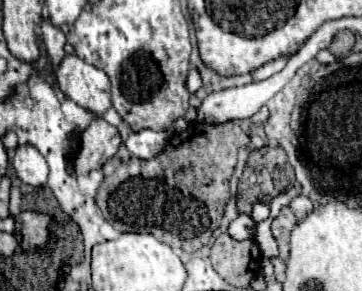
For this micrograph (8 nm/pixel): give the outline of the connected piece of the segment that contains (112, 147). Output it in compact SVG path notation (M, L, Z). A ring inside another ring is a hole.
M100 118L100 122L92 122L82 132L82 144L80 152L74 160L74 172L76 176L84 176L92 170L98 170L104 166L108 158L112 158L120 148L120 134L116 126L110 126L106 120Z

